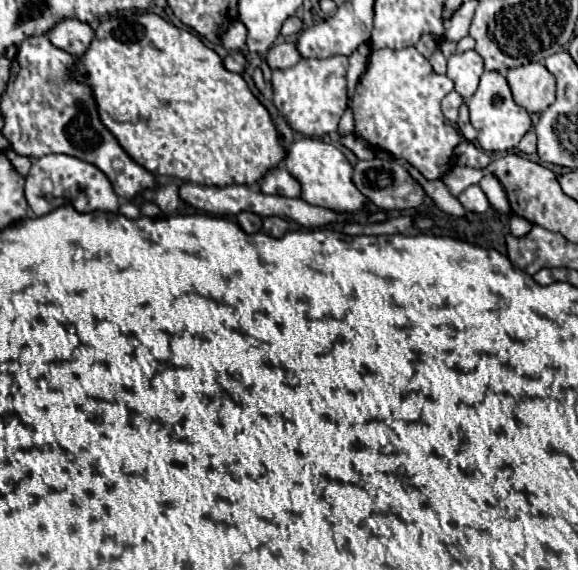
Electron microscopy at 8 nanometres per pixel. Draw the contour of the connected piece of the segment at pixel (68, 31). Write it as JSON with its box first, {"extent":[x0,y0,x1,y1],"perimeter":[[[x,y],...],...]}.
{"extent":[48,19,94,57],"perimeter":[[[62,19],[48,31],[50,43],[74,57],[82,55],[88,49],[92,37],[94,37],[94,31],[90,29],[90,25],[78,19]]]}

